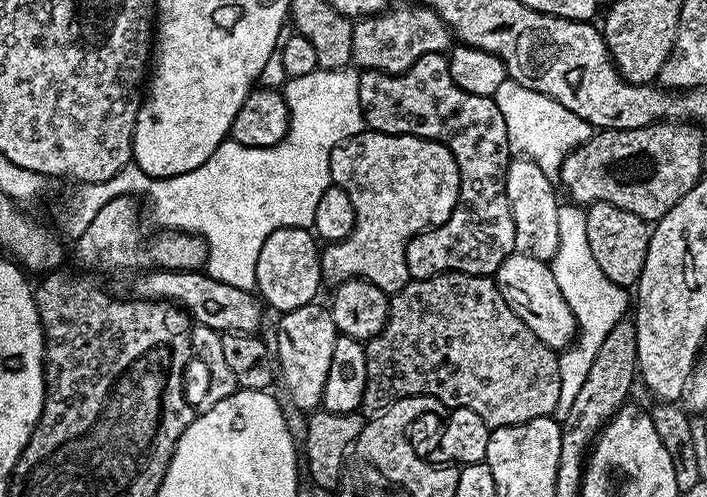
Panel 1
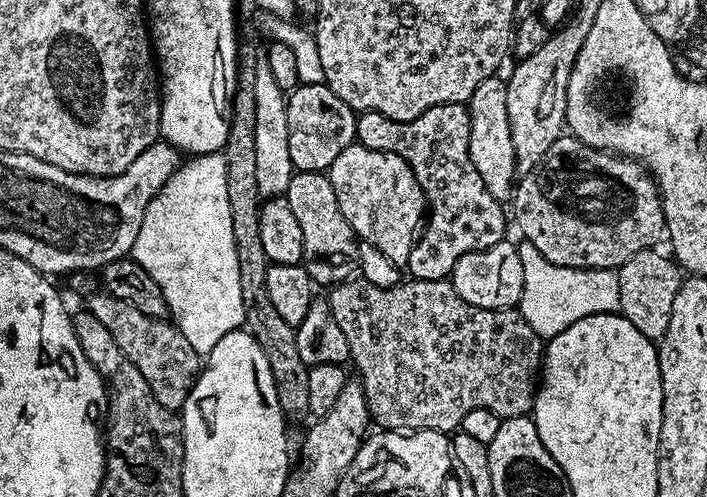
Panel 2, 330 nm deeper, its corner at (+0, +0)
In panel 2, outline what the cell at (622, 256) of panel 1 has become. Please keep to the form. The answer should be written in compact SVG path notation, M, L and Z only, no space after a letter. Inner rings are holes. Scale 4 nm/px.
M647 248L634 254L634 258L626 261L616 272L619 315L634 322L634 327L654 342L660 341L666 334L666 326L670 326L670 310L674 310L674 298L682 283L682 272L675 259L665 256L660 250Z

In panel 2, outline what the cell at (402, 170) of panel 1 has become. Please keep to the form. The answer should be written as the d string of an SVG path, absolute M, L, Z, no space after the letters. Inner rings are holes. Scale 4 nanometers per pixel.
M352 143L328 167L326 175L334 186L338 206L363 243L378 246L386 258L397 266L407 265L410 250L424 231L426 201L410 166L398 154L370 150Z

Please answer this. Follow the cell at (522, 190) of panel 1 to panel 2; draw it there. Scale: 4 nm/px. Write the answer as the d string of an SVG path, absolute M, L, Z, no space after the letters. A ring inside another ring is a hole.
M494 75L486 78L486 82L478 82L478 90L474 90L474 94L466 103L470 114L470 158L474 162L474 170L482 174L486 190L490 190L496 200L508 202L514 196L516 151L514 138L510 138L510 114L506 112L508 86L500 79L499 75Z

